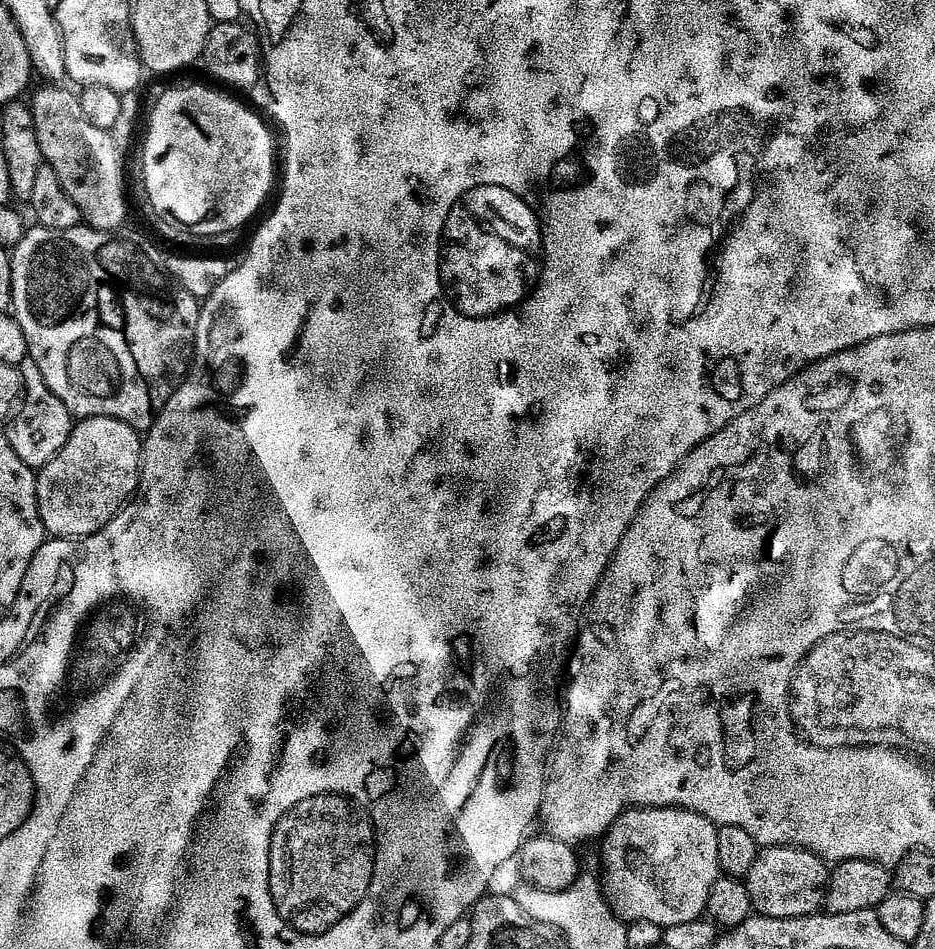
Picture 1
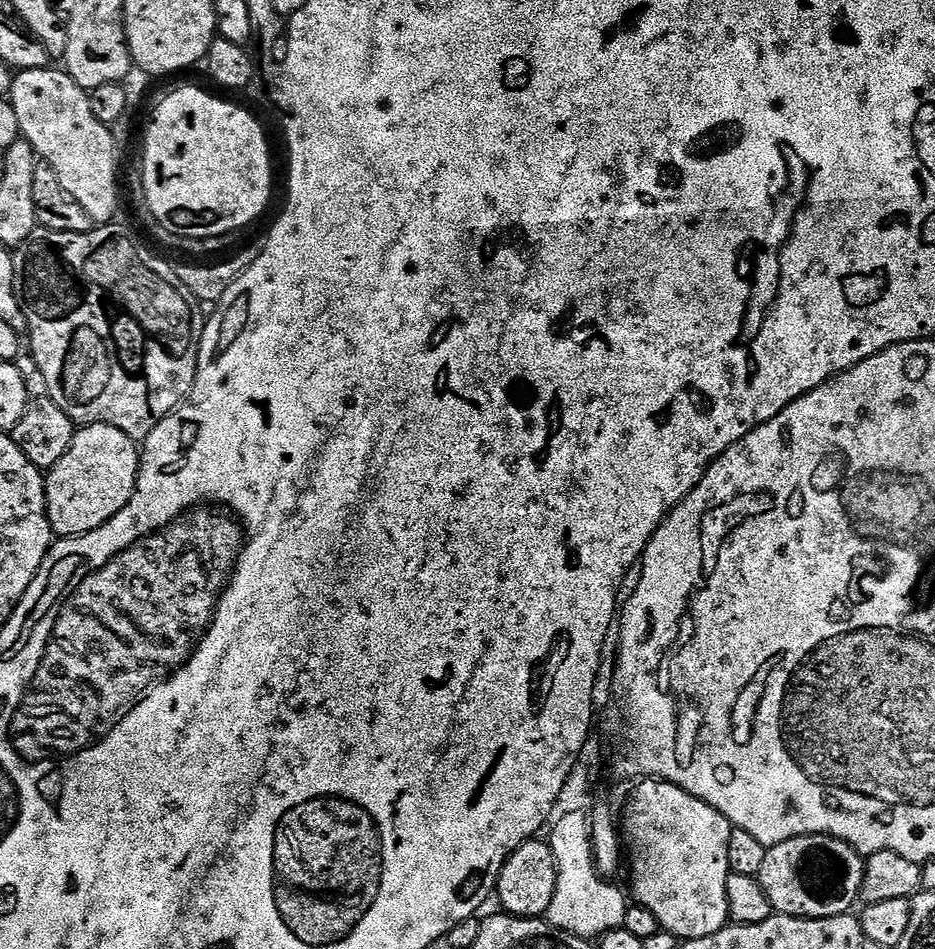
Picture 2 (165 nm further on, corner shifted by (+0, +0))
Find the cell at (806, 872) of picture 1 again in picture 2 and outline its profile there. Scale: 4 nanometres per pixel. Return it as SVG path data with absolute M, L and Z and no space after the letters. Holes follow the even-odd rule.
M795 836L768 849L758 877L766 898L770 898L773 913L782 916L799 916L801 920L821 920L846 916L860 900L864 881L865 857L853 844L833 836Z

